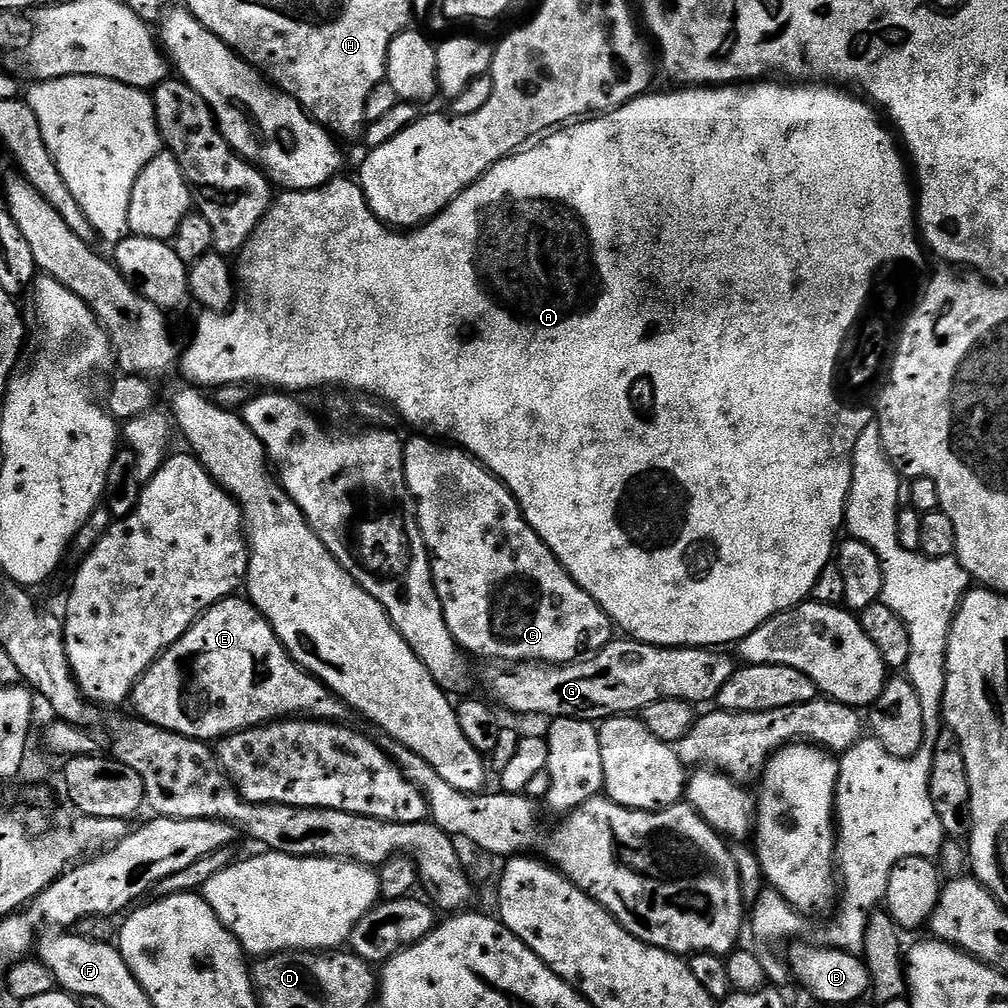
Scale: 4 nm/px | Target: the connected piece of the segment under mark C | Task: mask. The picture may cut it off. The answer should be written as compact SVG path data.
M424 434L413 436L416 436L413 440L403 441L404 485L408 487L409 497L414 505L416 524L420 527L420 533L428 551L428 559L432 561L432 581L436 587L438 602L442 602L442 614L446 618L446 626L450 626L450 634L454 634L457 644L464 649L465 653L472 655L473 652L476 656L485 656L488 662L570 664L573 660L587 657L607 646L614 636L611 618L600 609L600 603L591 594L576 584L572 575L560 565L560 559L544 545L544 540L526 523L524 515L520 513L519 502L512 497L512 491L494 473L489 472L475 456L468 455L459 447L445 446Z

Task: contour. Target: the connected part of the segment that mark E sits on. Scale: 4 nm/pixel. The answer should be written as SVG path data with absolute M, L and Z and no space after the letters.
M240 594L228 596L222 602L218 602L214 606L210 606L199 616L194 623L186 630L186 634L182 634L182 638L178 638L178 642L174 642L174 646L170 646L156 659L142 674L142 678L134 687L132 687L132 695L130 697L130 705L137 717L146 722L150 722L159 728L170 730L179 736L189 736L195 740L205 742L219 742L226 736L233 736L235 732L242 732L246 728L257 728L263 724L270 724L278 720L286 720L289 718L307 718L309 720L322 720L326 724L343 725L348 719L353 719L354 713L340 697L334 695L332 691L322 683L318 677L312 676L302 667L299 662L282 646L282 642L278 638L278 634L274 634L274 630L270 626L270 622L266 622L266 618L256 607L252 601Z

